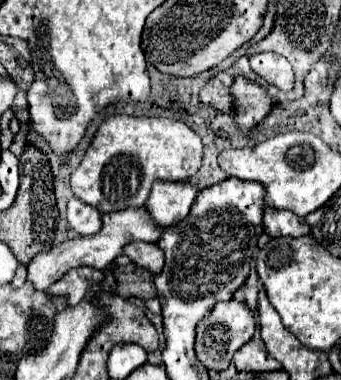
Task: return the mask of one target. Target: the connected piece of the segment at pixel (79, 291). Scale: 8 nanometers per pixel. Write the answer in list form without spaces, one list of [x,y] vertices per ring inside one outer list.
[[[74,268],[72,272],[66,272],[64,278],[60,278],[56,284],[48,288],[48,294],[52,296],[66,296],[68,306],[74,308],[82,302],[82,298],[88,294],[88,290],[94,284],[100,284],[104,280],[104,274],[96,268]]]

